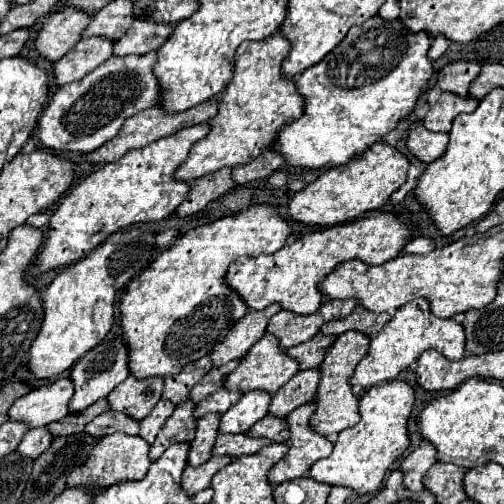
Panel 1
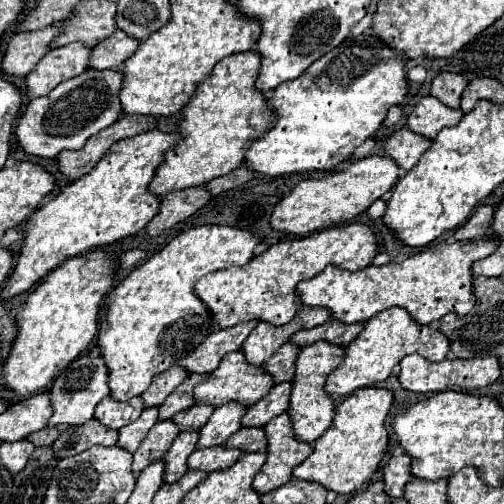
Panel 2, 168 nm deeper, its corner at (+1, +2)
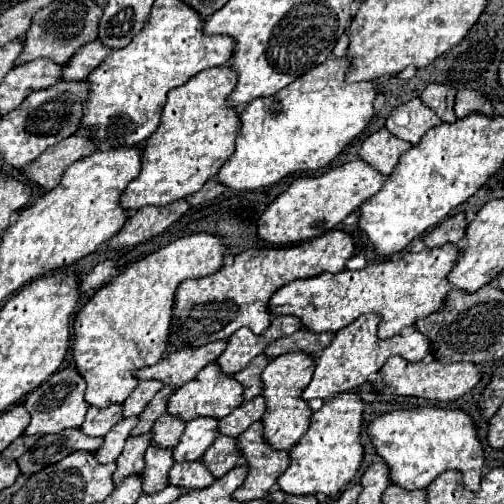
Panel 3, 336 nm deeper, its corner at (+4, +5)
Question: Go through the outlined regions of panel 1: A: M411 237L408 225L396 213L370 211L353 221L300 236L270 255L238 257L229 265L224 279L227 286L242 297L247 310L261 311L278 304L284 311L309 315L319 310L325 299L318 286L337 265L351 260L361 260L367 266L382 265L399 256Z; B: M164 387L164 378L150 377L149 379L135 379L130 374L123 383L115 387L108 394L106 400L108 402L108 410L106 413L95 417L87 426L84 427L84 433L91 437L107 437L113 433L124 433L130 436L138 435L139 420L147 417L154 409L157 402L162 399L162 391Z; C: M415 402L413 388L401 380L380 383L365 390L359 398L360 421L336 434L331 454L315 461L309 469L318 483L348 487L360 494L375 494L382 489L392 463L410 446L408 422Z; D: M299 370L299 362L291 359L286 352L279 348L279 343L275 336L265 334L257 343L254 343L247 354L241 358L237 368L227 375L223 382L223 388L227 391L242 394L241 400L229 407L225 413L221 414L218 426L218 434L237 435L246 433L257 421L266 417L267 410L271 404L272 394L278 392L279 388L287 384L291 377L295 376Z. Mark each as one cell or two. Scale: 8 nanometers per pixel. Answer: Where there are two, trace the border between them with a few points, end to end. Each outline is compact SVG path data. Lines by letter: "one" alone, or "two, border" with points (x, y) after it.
A: one
B: two, border (108, 410), (124, 412), (138, 421)
C: one
D: two, border (242, 394), (254, 389), (260, 389), (271, 394)

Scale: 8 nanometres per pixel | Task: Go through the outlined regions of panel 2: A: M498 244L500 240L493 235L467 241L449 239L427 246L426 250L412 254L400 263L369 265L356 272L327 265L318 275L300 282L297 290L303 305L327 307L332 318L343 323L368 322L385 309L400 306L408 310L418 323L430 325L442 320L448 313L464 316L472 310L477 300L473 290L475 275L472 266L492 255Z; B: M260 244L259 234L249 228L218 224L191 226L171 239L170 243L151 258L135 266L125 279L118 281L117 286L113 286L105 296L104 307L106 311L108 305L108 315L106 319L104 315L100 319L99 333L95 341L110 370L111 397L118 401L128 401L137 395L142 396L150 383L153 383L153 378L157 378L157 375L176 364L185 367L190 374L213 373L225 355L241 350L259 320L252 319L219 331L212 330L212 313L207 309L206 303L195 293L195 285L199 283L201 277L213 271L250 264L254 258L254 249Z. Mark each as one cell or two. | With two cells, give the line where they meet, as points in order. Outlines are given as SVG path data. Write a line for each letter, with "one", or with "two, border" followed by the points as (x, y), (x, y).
A: one
B: two, border (213, 330), (195, 347), (178, 363)

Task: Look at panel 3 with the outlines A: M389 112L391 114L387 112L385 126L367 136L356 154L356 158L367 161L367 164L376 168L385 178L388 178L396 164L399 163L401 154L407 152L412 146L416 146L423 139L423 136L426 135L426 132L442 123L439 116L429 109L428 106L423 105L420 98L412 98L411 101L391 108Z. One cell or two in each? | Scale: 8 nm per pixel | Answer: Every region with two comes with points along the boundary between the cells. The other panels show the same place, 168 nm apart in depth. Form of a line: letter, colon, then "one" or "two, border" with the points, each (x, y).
A: two, border (384, 126), (392, 135), (396, 135), (412, 145)

